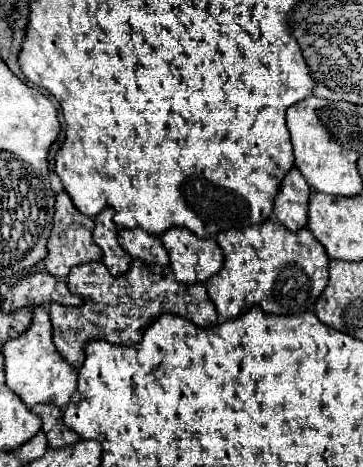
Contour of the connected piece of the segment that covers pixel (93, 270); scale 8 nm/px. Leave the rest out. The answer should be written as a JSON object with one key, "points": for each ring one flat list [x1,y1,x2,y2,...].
{"points":[[134,260,130,264,130,270,122,276,112,276,102,262,88,262,88,264,80,264,76,268,72,268,72,272,68,274,68,288,70,292,78,294,84,298,84,304,78,308,66,308,62,304,52,304,50,306,50,318,52,318,52,326,54,326,54,344,60,352,60,356,72,366,72,368,80,368,84,362,84,348,90,340,106,340,110,344,120,344,120,346,132,346,138,344,144,330,160,316,160,314,176,314,182,316,186,320,190,320,192,324,196,324,198,328,212,328,218,324,218,312,204,288,204,284,196,284,196,286,186,286,176,282,176,278,172,276,170,268,160,268,160,266,152,266,152,264,144,264,142,260]]}

